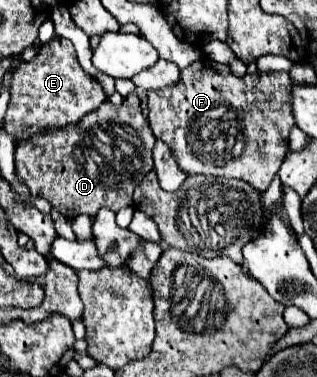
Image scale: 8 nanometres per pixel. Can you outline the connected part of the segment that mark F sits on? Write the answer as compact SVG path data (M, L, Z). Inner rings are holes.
M202 57L182 69L182 79L176 85L148 91L148 121L156 139L162 139L170 147L184 173L242 179L256 189L266 191L286 157L288 133L294 127L294 117L288 105L288 87L288 73L246 73L244 77L236 77L230 73L228 65Z

